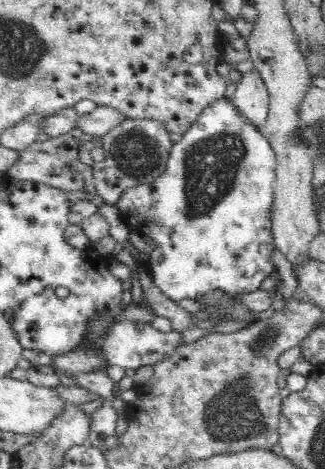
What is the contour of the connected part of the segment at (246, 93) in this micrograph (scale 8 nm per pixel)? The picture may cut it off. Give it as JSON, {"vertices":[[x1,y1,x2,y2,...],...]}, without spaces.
{"vertices":[[257,69,242,73,241,80,236,85,233,103,236,108,257,124,265,132,265,120,269,112,270,96,267,85]]}

